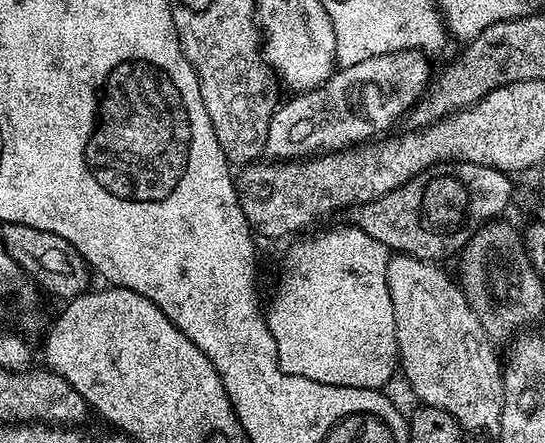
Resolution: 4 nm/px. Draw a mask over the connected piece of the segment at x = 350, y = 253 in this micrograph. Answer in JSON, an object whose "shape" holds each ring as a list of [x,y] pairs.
{"shape":[[[344,224],[340,230],[331,230],[328,234],[319,234],[308,242],[299,242],[287,254],[283,262],[283,279],[279,282],[279,291],[271,302],[271,307],[265,310],[265,328],[271,334],[275,358],[283,370],[292,378],[308,378],[317,380],[321,386],[348,386],[357,388],[361,392],[379,392],[383,385],[397,374],[397,347],[395,345],[395,317],[393,316],[393,300],[389,296],[387,283],[387,259],[389,251],[382,246],[373,236],[366,234],[357,226]]]}

